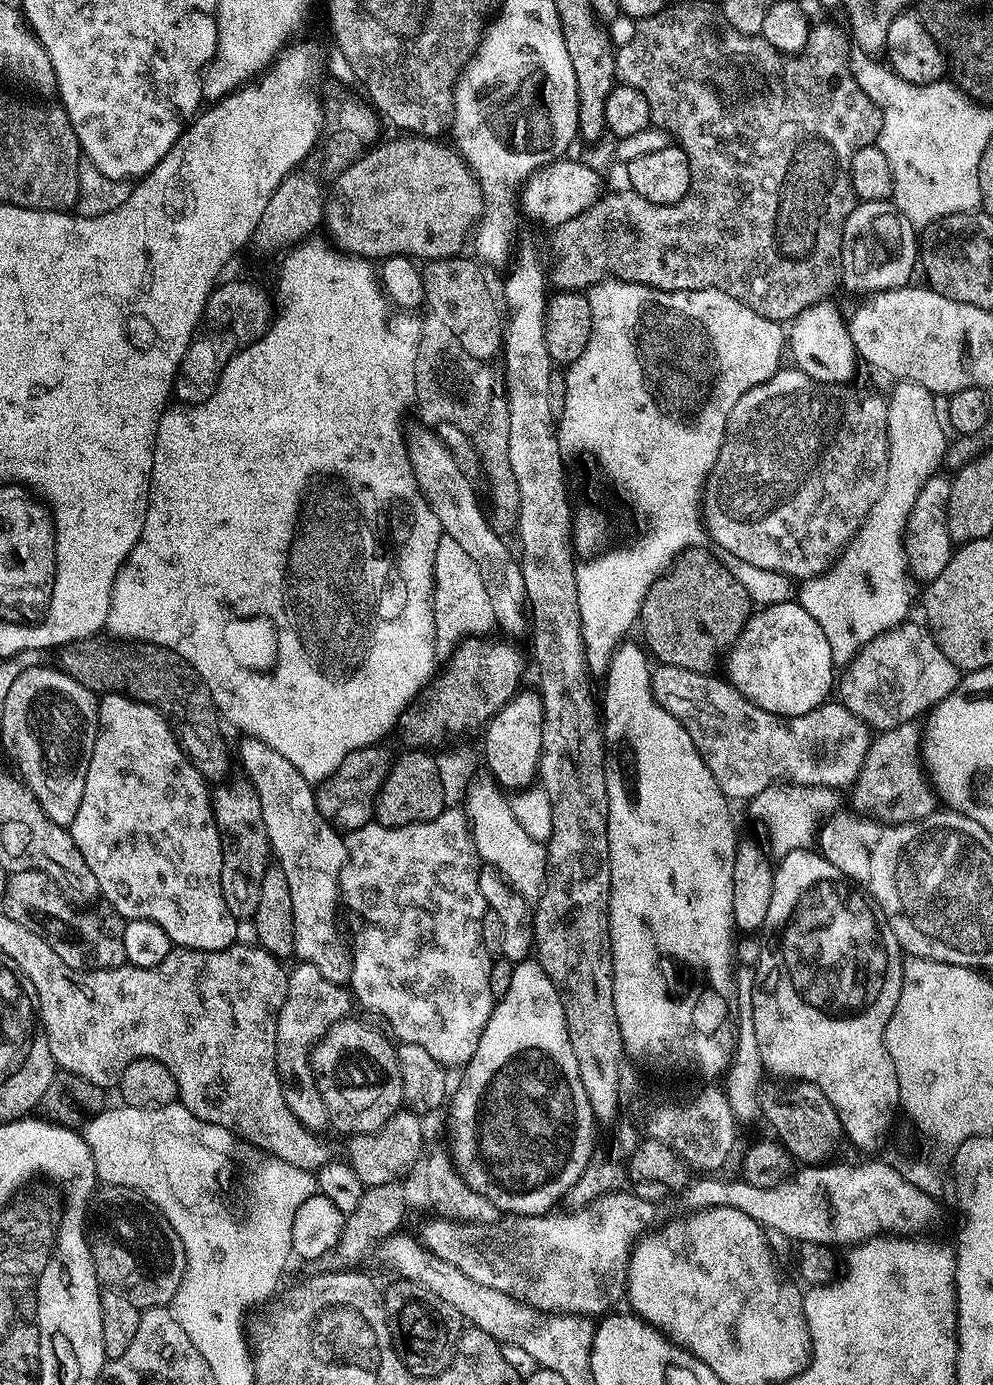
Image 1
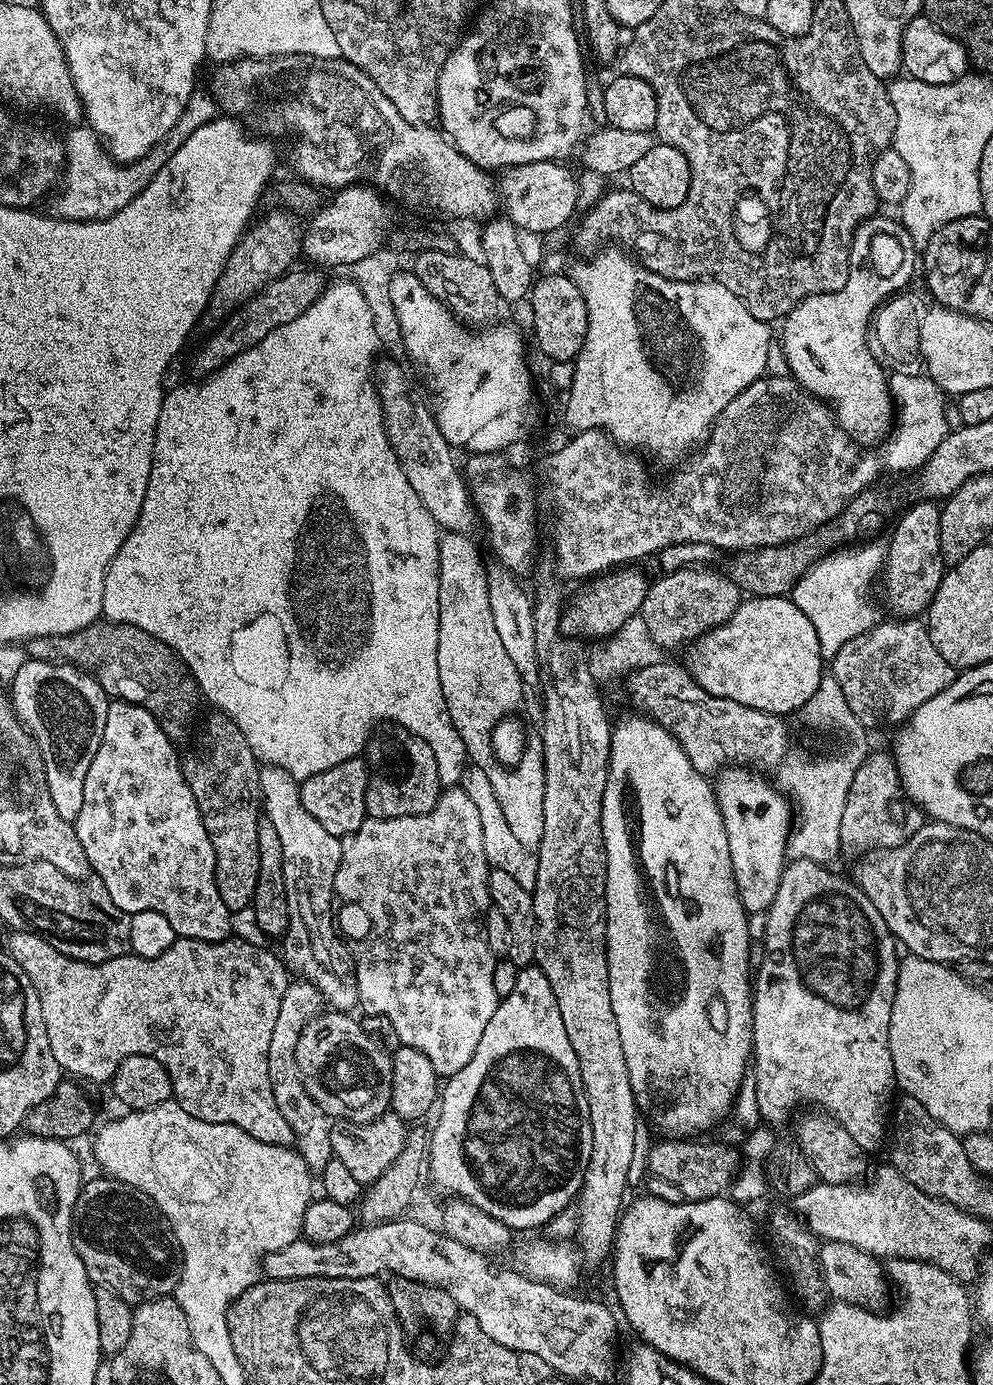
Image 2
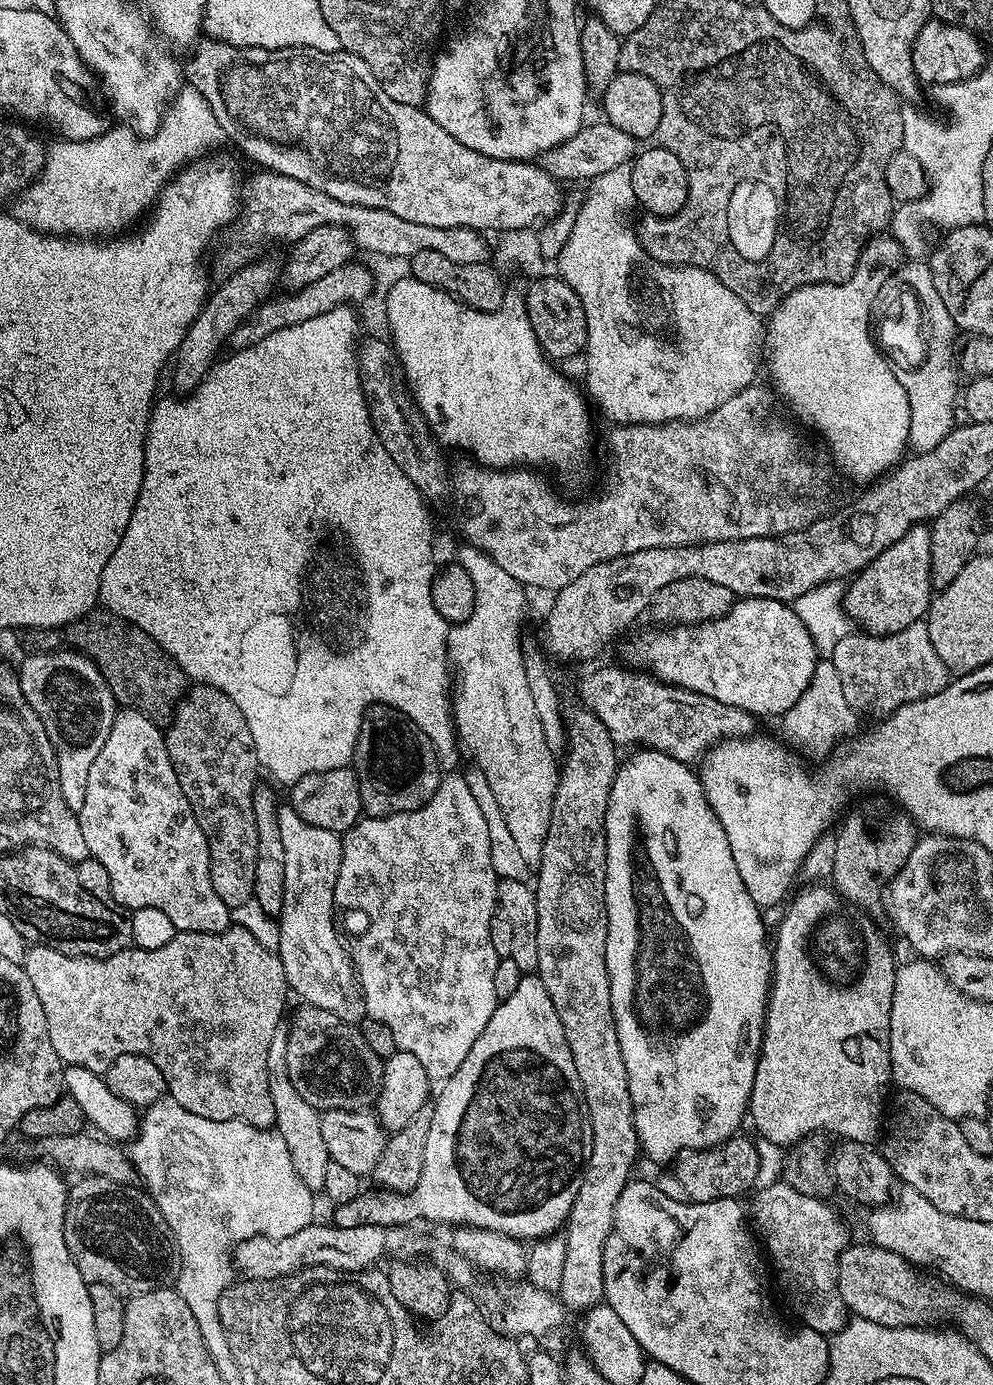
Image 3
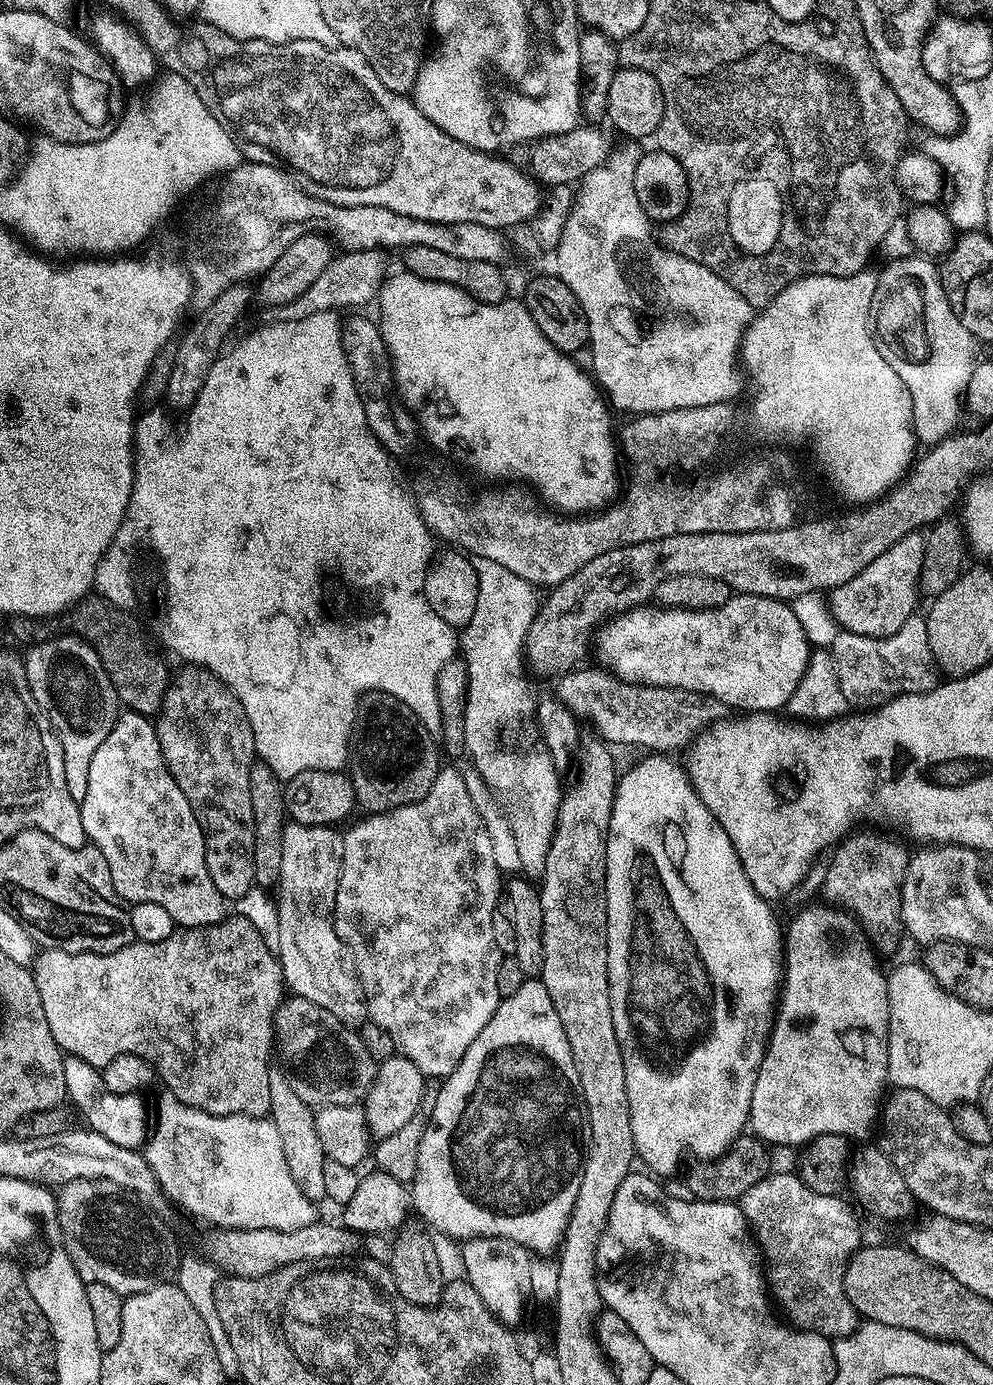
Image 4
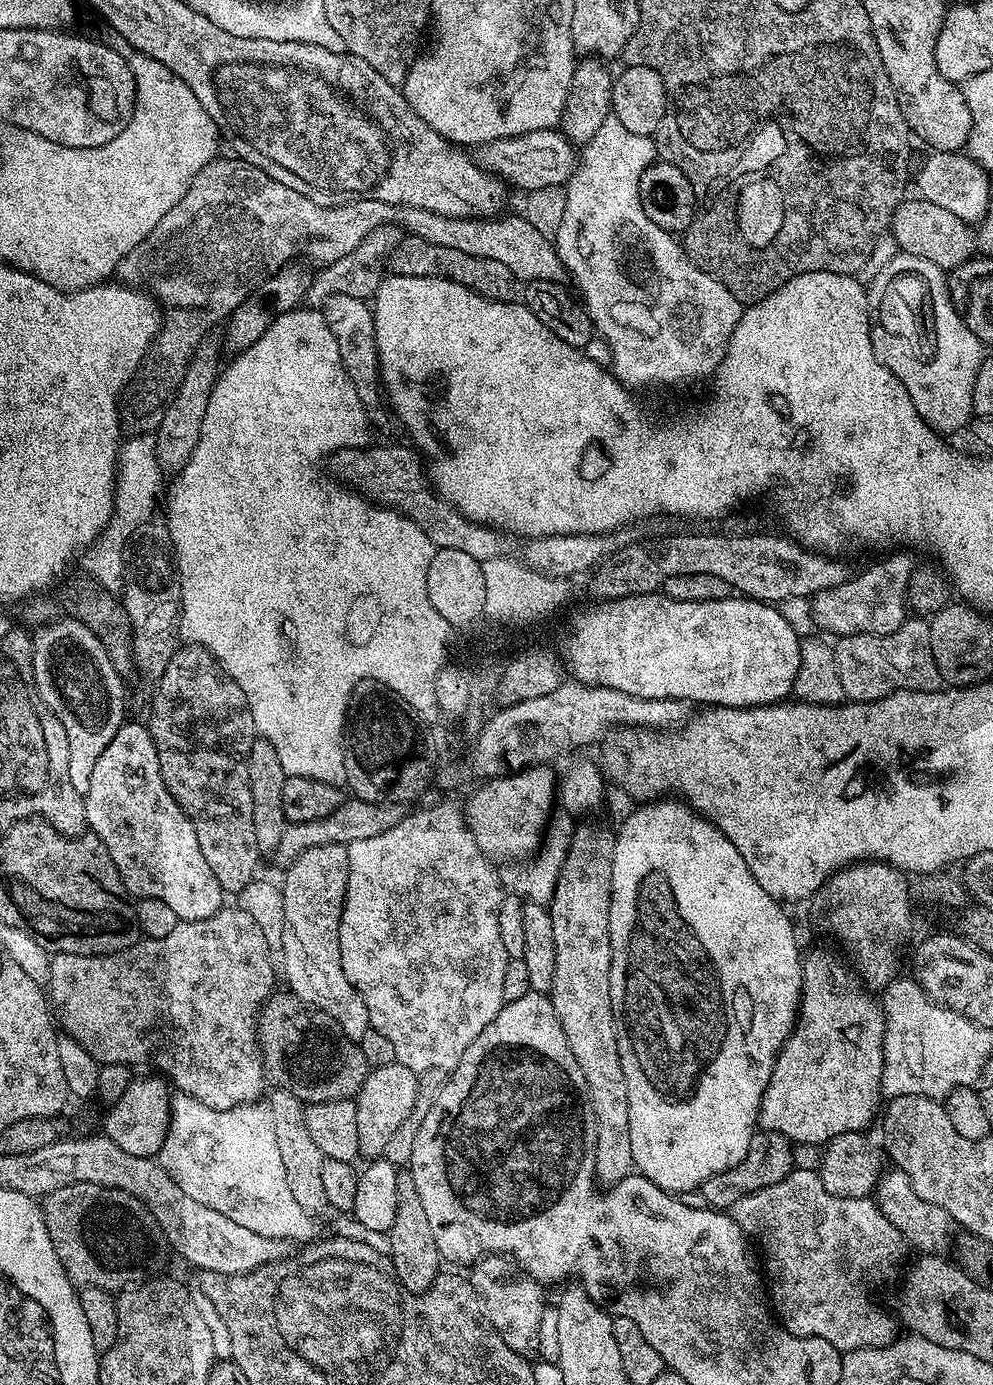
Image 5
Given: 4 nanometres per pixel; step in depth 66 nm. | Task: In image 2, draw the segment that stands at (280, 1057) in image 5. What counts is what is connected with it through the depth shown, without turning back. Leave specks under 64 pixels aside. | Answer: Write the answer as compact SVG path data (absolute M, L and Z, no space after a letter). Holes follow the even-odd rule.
M324 1010L306 1022L298 1038L296 1061L301 1077L311 1082L308 1084L310 1098L314 1098L329 1117L340 1122L369 1124L389 1111L392 1103L392 1057L379 1040L364 1032L355 1015Z

